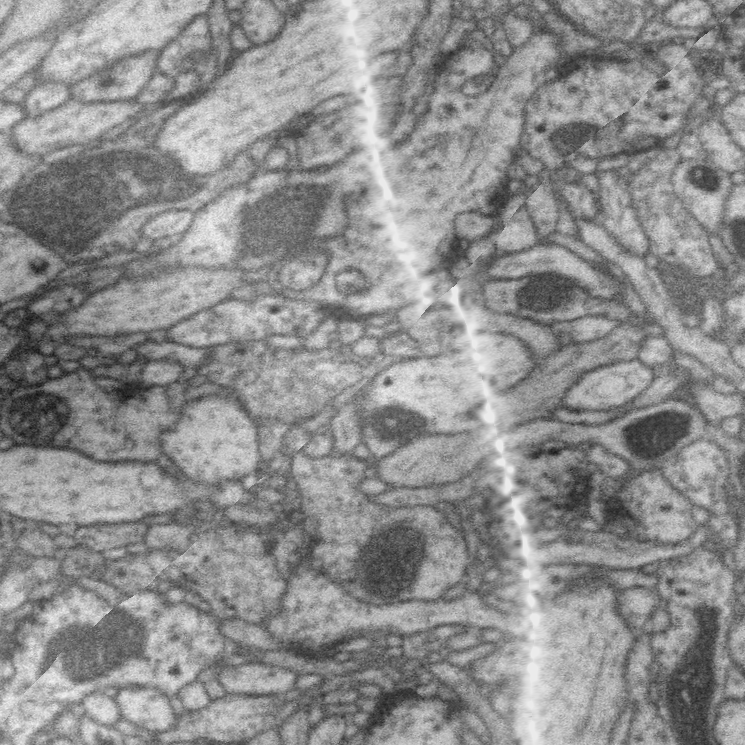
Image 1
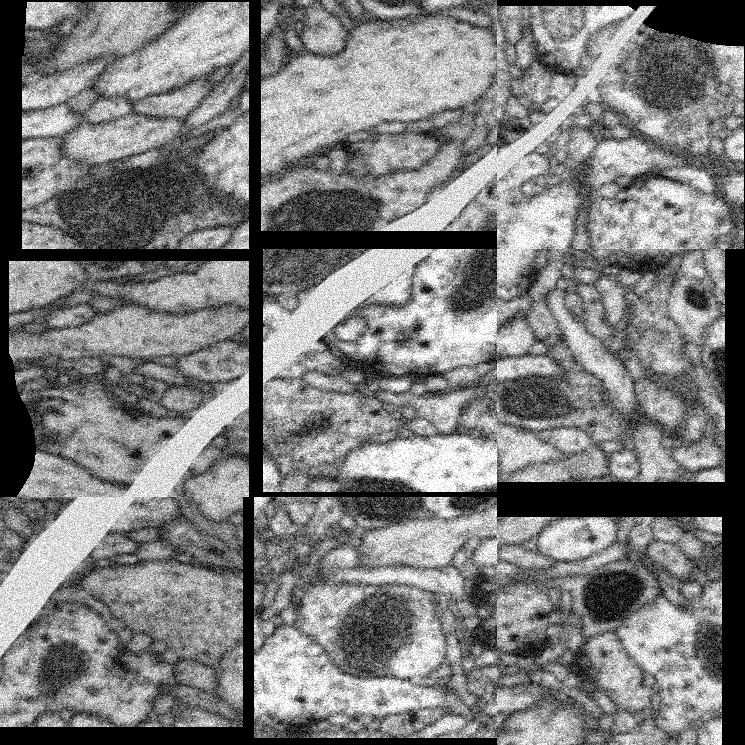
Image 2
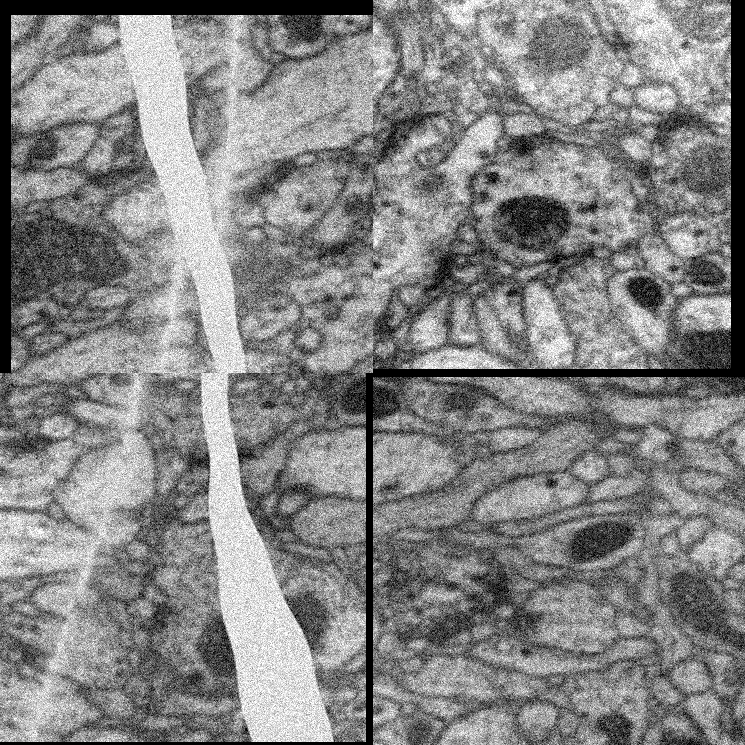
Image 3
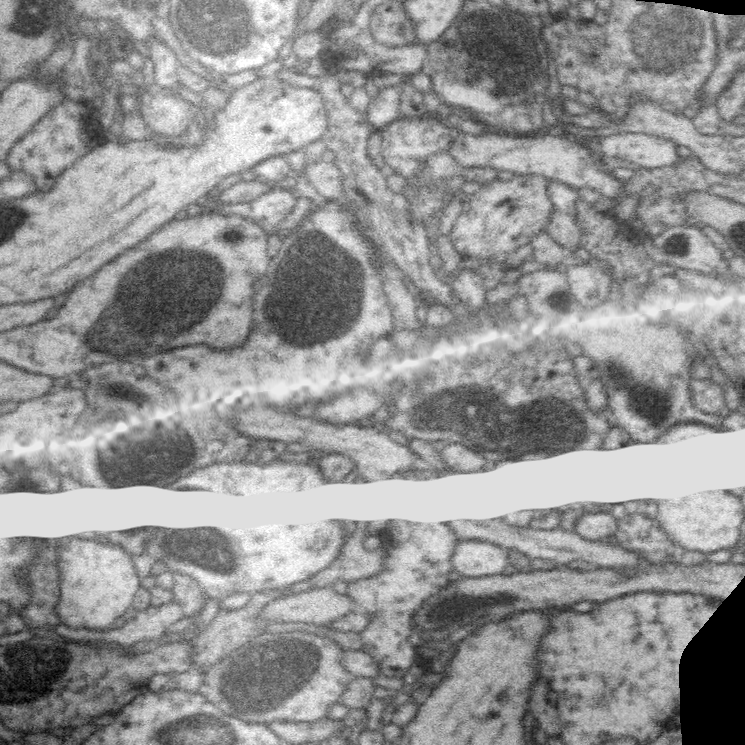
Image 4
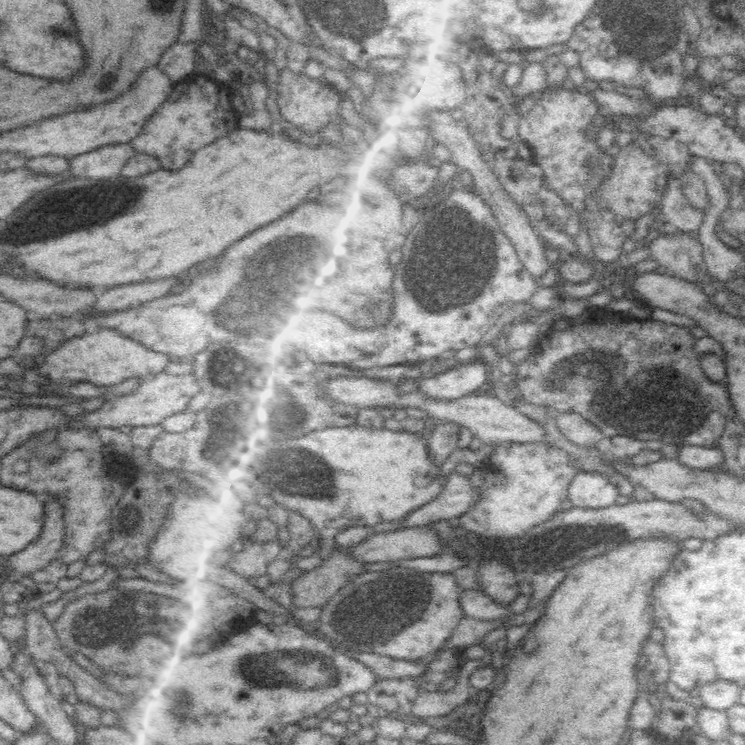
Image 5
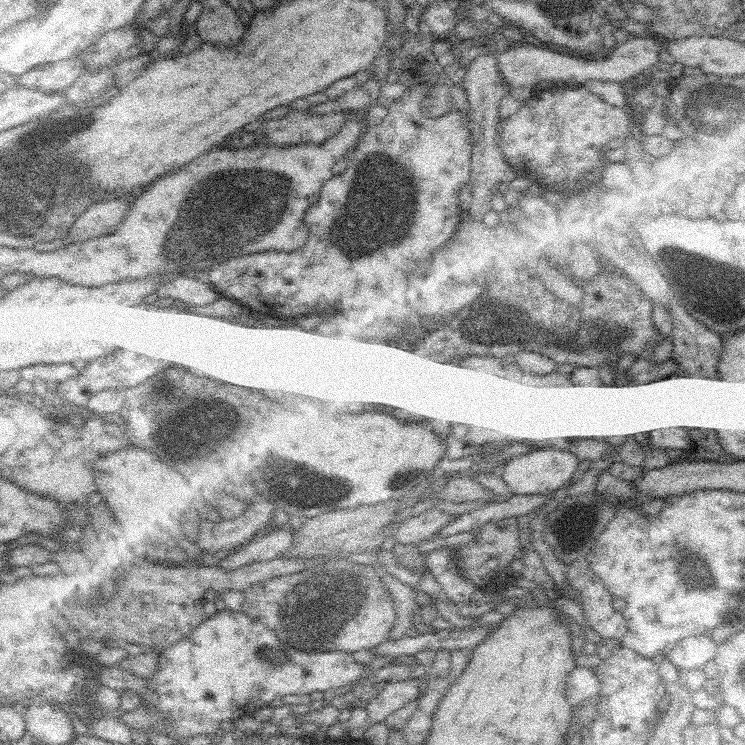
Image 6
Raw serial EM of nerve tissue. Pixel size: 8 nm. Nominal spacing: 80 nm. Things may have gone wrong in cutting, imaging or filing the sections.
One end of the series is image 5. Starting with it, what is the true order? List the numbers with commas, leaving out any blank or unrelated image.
5, 4, 6, 2, 1, 3

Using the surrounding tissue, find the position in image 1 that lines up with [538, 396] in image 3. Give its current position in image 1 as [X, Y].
[608, 285]

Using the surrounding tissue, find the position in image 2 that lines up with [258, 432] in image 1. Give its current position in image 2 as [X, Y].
[286, 468]

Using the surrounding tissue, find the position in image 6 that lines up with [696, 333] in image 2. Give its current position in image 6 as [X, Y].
[650, 237]

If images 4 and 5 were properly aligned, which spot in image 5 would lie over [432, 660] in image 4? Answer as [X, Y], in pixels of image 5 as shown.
[542, 595]

